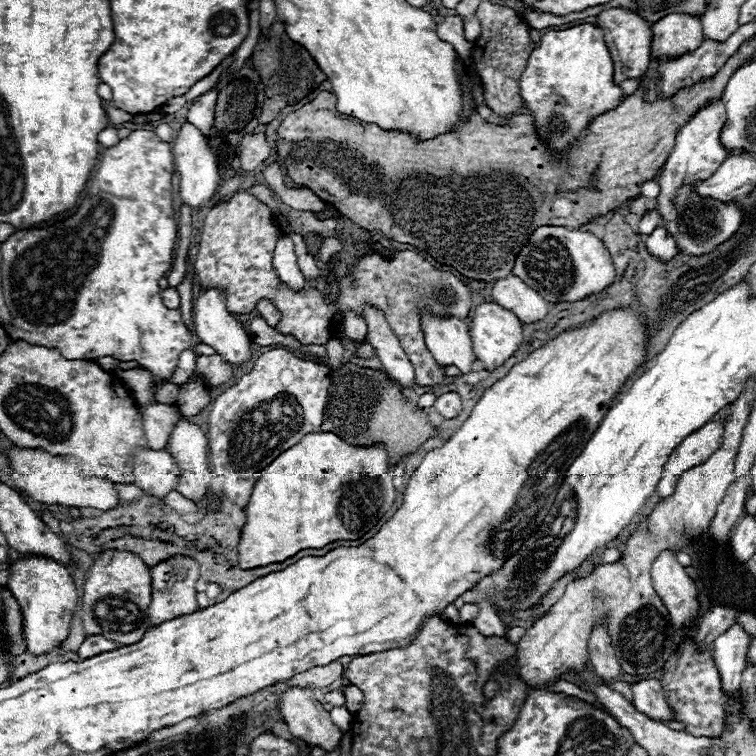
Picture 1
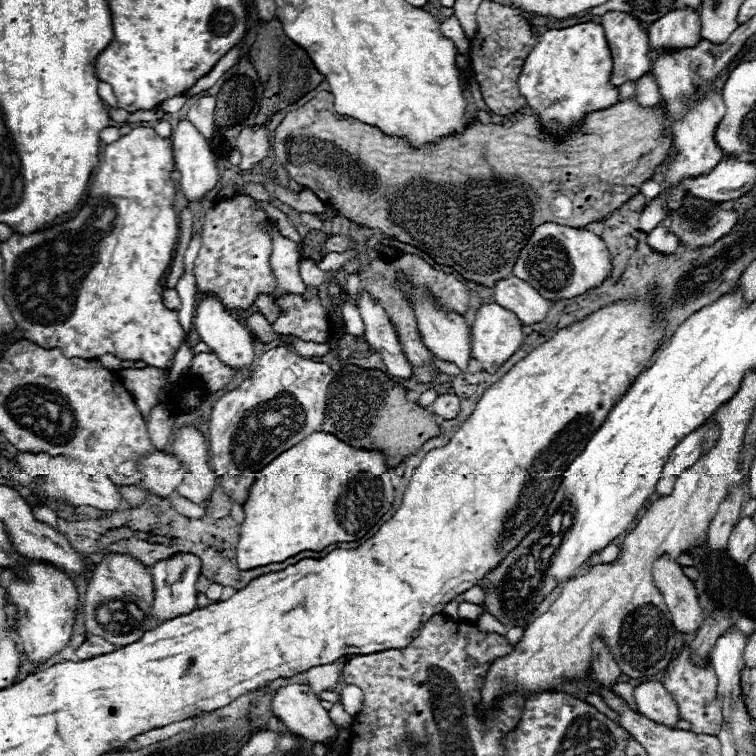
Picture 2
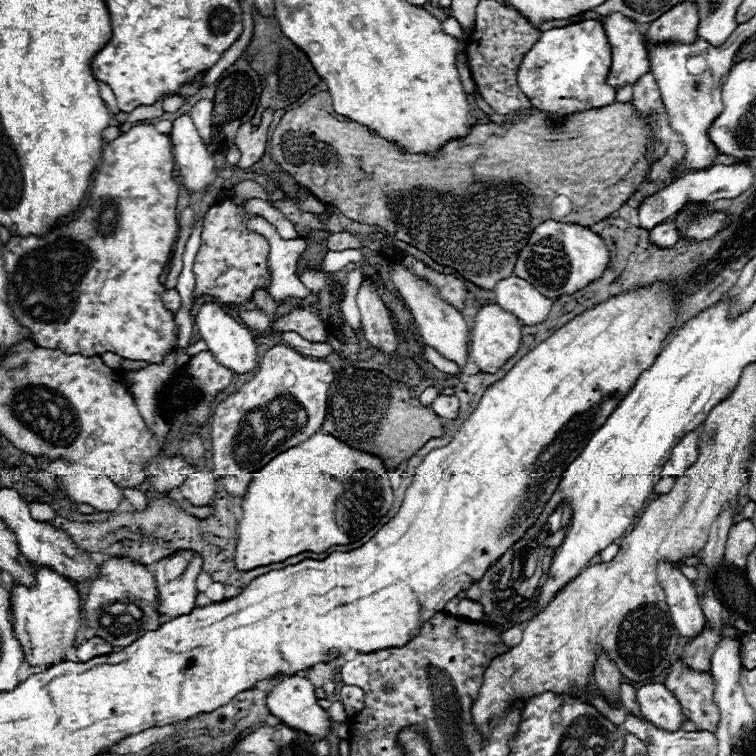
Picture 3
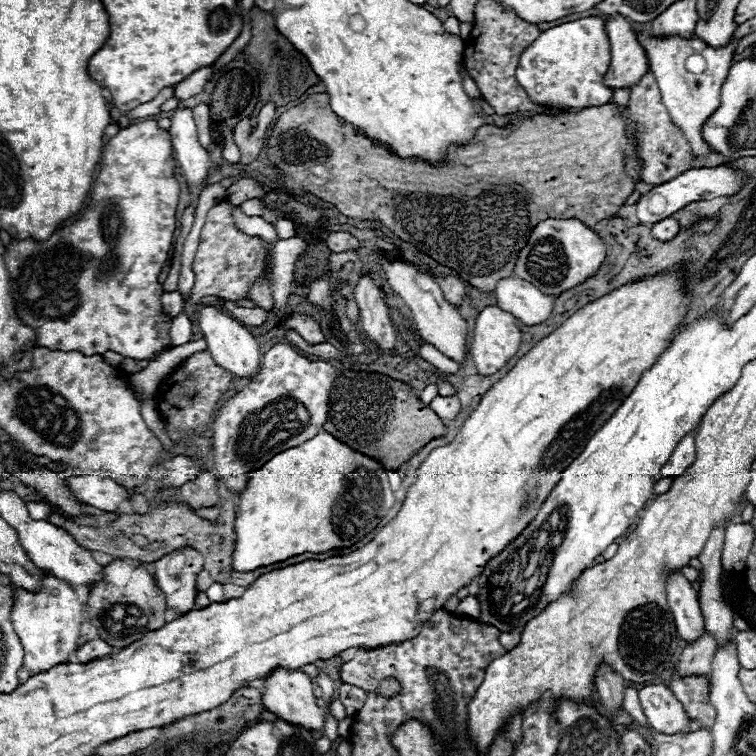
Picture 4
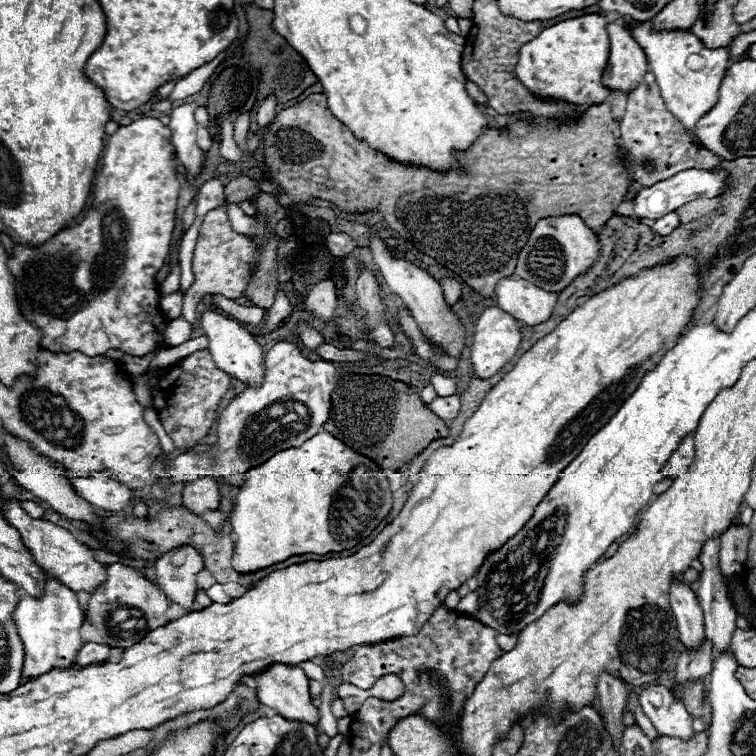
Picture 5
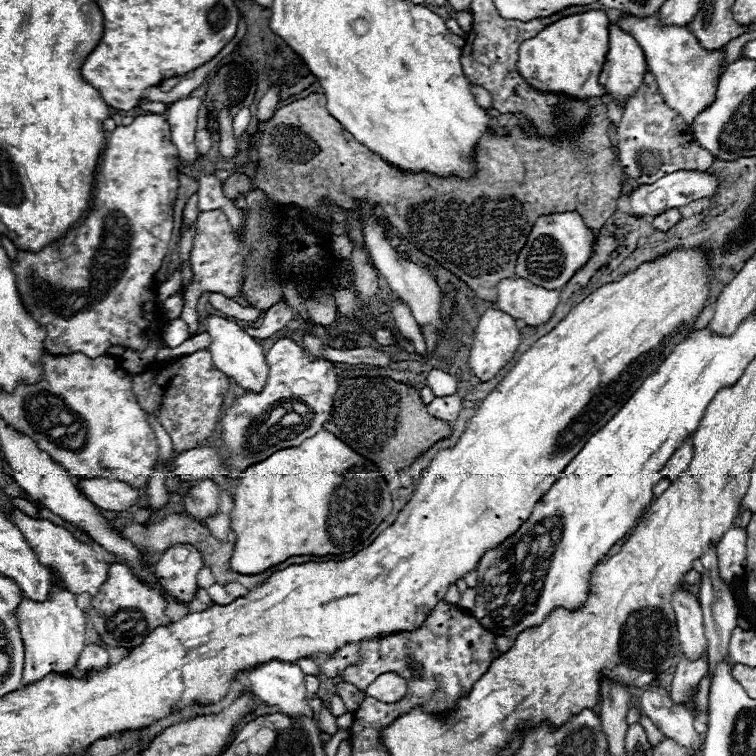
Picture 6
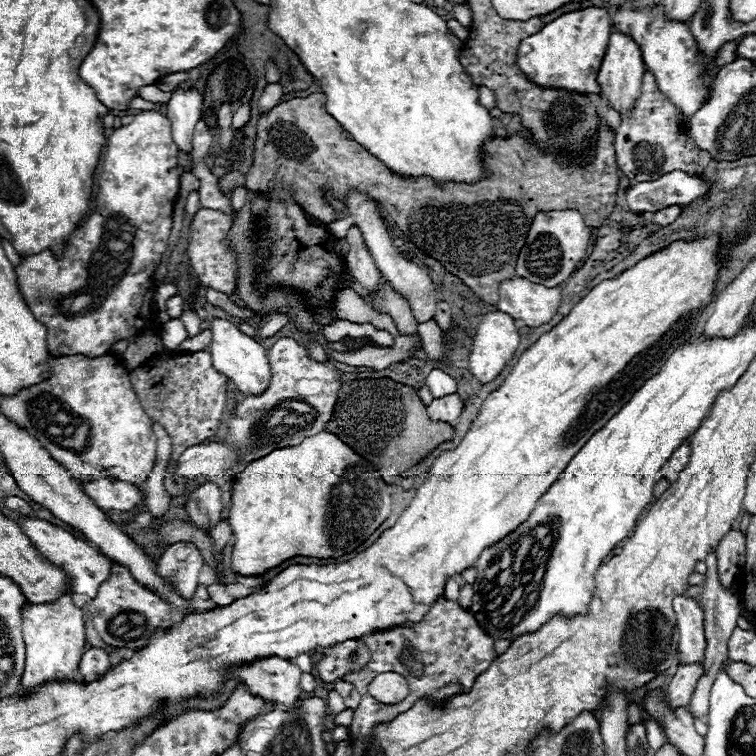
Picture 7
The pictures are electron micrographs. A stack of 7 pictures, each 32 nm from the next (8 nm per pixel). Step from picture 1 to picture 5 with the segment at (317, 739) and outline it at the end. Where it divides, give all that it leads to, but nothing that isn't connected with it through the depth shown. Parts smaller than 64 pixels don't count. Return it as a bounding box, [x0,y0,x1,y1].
[254,664,320,726]

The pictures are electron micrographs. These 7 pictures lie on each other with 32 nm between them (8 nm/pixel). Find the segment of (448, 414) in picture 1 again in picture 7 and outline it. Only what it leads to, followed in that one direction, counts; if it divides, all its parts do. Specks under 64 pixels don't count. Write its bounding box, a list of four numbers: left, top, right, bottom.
[428,394,462,422]

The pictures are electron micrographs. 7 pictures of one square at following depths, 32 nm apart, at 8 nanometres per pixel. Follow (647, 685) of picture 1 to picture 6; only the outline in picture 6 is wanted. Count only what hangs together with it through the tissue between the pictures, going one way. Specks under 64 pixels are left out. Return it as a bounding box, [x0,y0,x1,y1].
[640,686,700,746]

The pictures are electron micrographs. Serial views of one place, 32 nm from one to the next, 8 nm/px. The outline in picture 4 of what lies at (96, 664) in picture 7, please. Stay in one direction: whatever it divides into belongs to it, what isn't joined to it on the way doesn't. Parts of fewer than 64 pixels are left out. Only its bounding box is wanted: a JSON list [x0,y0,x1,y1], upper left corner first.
[76,640,112,664]

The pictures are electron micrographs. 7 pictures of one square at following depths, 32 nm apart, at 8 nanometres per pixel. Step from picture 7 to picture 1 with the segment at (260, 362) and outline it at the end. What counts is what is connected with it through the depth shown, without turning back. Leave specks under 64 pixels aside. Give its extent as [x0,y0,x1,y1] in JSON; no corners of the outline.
[194,288,250,364]

